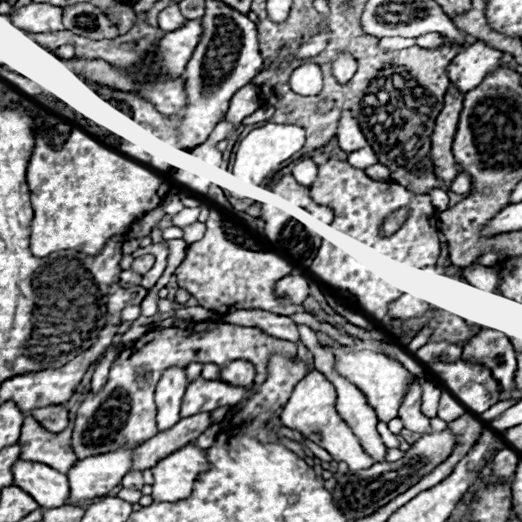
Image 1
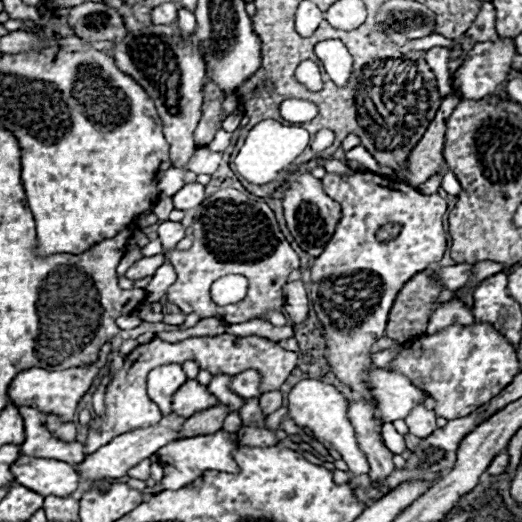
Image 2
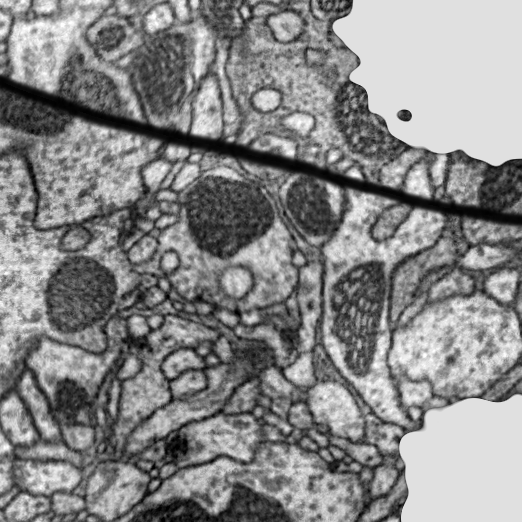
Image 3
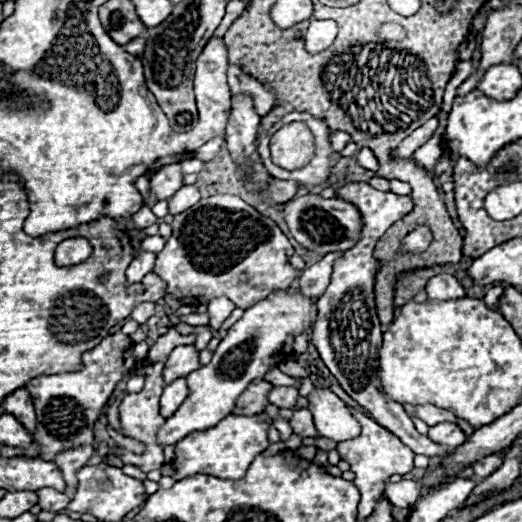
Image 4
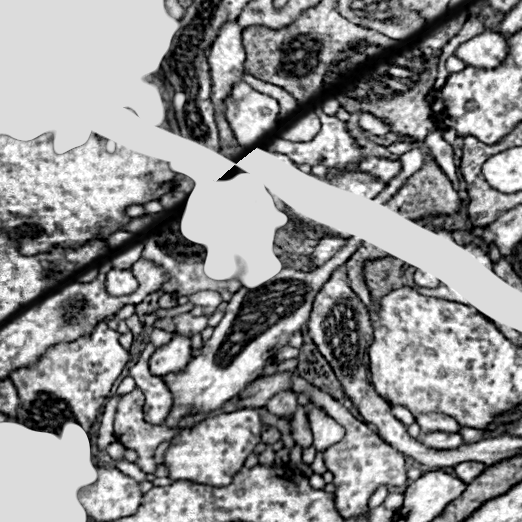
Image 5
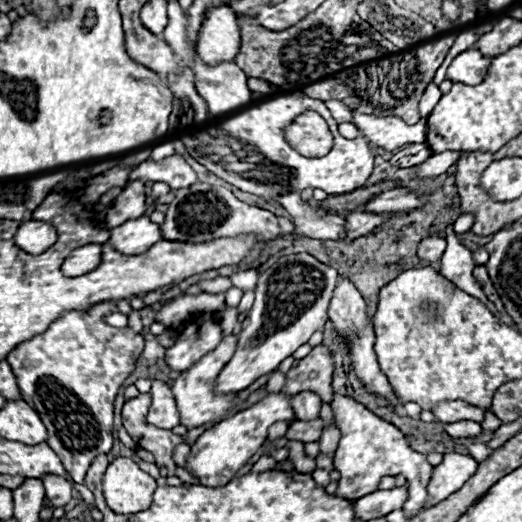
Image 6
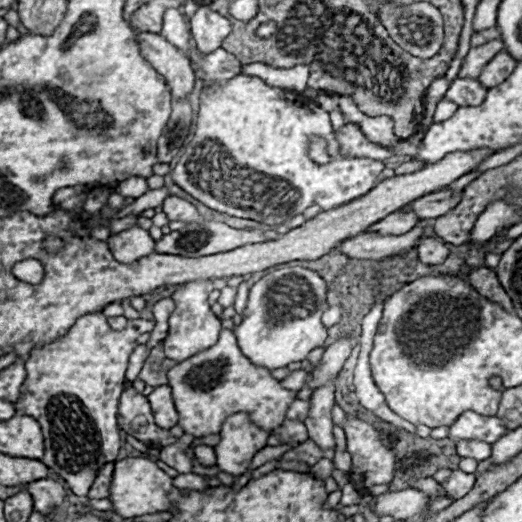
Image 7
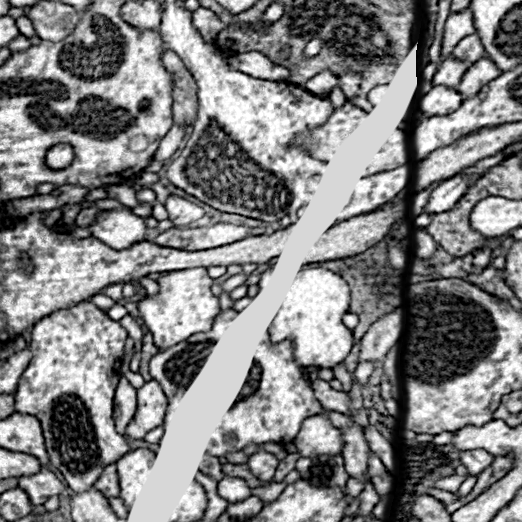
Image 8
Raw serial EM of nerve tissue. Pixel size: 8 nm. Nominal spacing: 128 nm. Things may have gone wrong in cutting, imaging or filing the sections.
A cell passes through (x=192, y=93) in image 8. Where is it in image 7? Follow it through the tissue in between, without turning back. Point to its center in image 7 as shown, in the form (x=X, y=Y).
(x=177, y=68)

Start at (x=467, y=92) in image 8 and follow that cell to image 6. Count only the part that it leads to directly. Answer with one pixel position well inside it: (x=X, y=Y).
(x=509, y=32)

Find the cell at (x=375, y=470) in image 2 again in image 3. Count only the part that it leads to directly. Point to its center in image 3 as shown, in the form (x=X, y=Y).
(x=385, y=477)

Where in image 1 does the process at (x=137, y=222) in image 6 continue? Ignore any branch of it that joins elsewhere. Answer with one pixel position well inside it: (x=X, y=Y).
(x=142, y=265)

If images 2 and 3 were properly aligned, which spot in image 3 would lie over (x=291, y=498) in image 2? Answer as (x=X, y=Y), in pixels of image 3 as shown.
(x=293, y=492)

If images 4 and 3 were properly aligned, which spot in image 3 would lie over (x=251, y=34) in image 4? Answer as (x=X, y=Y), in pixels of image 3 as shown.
(x=250, y=45)

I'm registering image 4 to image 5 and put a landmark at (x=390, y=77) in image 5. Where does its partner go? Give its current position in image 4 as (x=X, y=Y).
(x=398, y=105)

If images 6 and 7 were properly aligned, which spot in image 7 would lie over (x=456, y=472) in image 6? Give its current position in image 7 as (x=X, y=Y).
(x=451, y=487)

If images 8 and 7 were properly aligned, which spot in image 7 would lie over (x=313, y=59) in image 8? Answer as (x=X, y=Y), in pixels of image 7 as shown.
(x=311, y=66)

